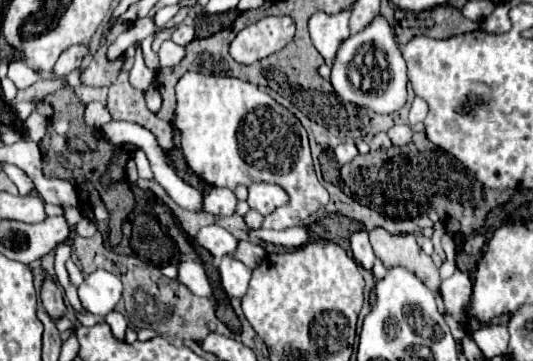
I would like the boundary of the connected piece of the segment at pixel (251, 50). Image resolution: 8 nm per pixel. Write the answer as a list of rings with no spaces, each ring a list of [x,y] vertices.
[[[267,16],[237,34],[231,42],[231,56],[241,64],[253,64],[293,40],[295,24],[289,16]]]

